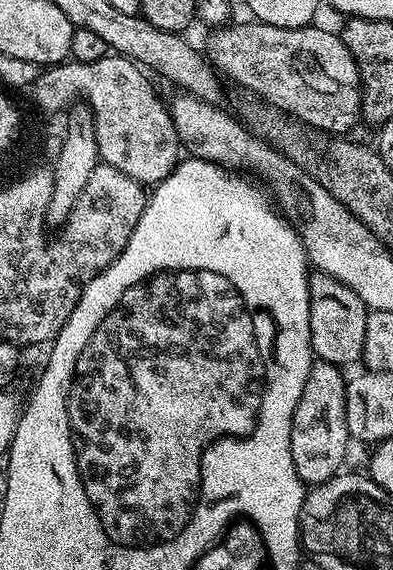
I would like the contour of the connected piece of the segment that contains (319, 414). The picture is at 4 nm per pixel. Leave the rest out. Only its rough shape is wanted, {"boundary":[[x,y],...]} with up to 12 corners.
{"boundary":[[315,361],[292,416],[298,479],[321,486],[352,446],[347,379]]}

